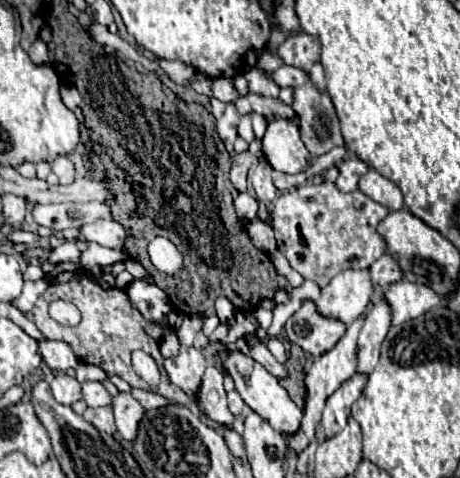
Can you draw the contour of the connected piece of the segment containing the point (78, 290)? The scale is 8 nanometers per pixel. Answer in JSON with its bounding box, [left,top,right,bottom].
[25,273,189,405]

